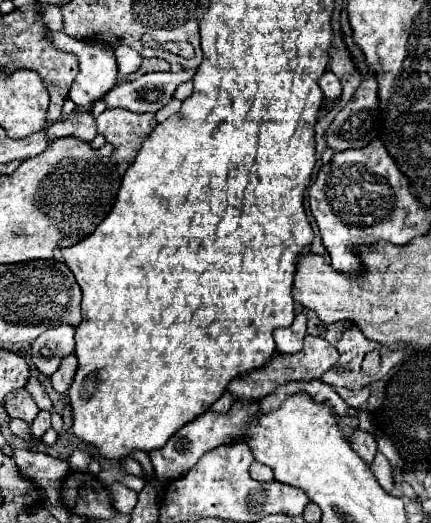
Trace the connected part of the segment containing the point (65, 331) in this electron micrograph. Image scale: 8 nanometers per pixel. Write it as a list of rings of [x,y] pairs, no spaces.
[[[70,325],[52,327],[38,335],[30,345],[30,357],[34,365],[42,375],[48,377],[58,369],[62,357],[68,353],[74,353],[74,327]]]

